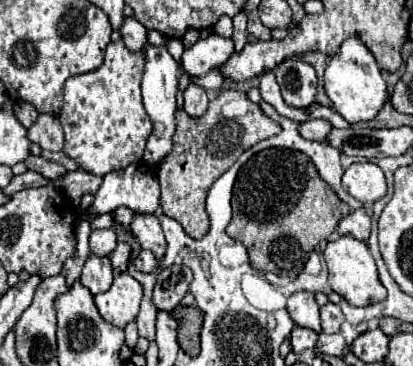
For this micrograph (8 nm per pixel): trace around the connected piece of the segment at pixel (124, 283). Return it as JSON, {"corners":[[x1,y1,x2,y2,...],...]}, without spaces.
{"corners":[[125,271,119,277,115,277,109,291,95,295,95,305,105,321,123,329,127,323,135,321,141,297,143,297,141,283]]}

